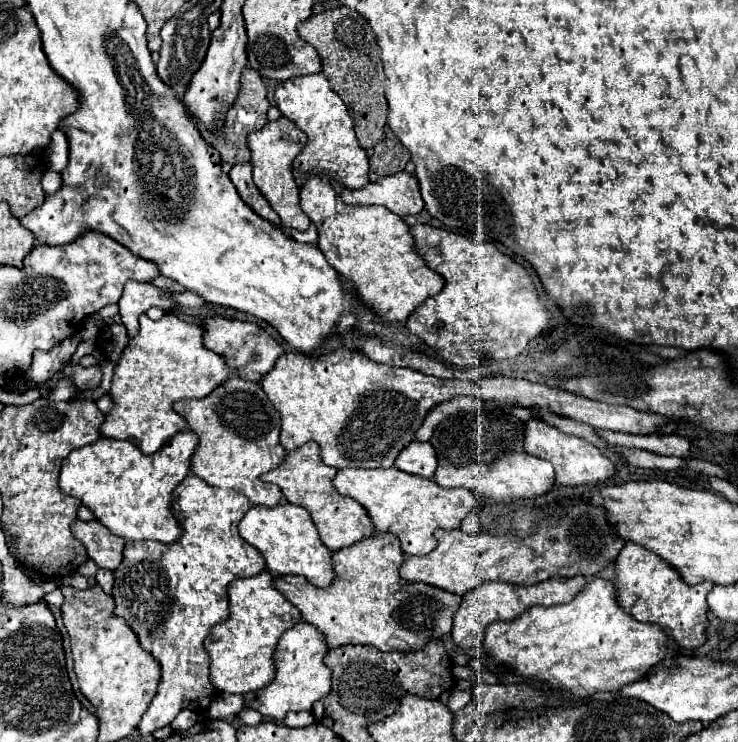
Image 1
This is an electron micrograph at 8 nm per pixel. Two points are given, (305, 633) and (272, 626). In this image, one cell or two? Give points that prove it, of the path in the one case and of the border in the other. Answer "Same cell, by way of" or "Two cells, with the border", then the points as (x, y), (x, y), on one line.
Two cells, with the border (270, 682), (272, 682), (275, 674), (272, 658), (276, 651), (278, 640), (284, 635), (284, 632), (287, 632), (292, 626), (301, 621)

